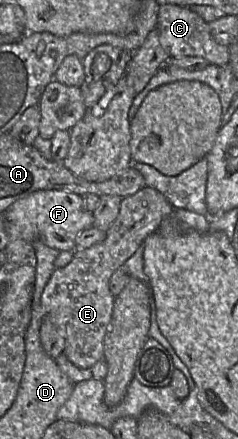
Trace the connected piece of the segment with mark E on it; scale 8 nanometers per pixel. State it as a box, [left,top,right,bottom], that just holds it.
[41,187,174,369]

